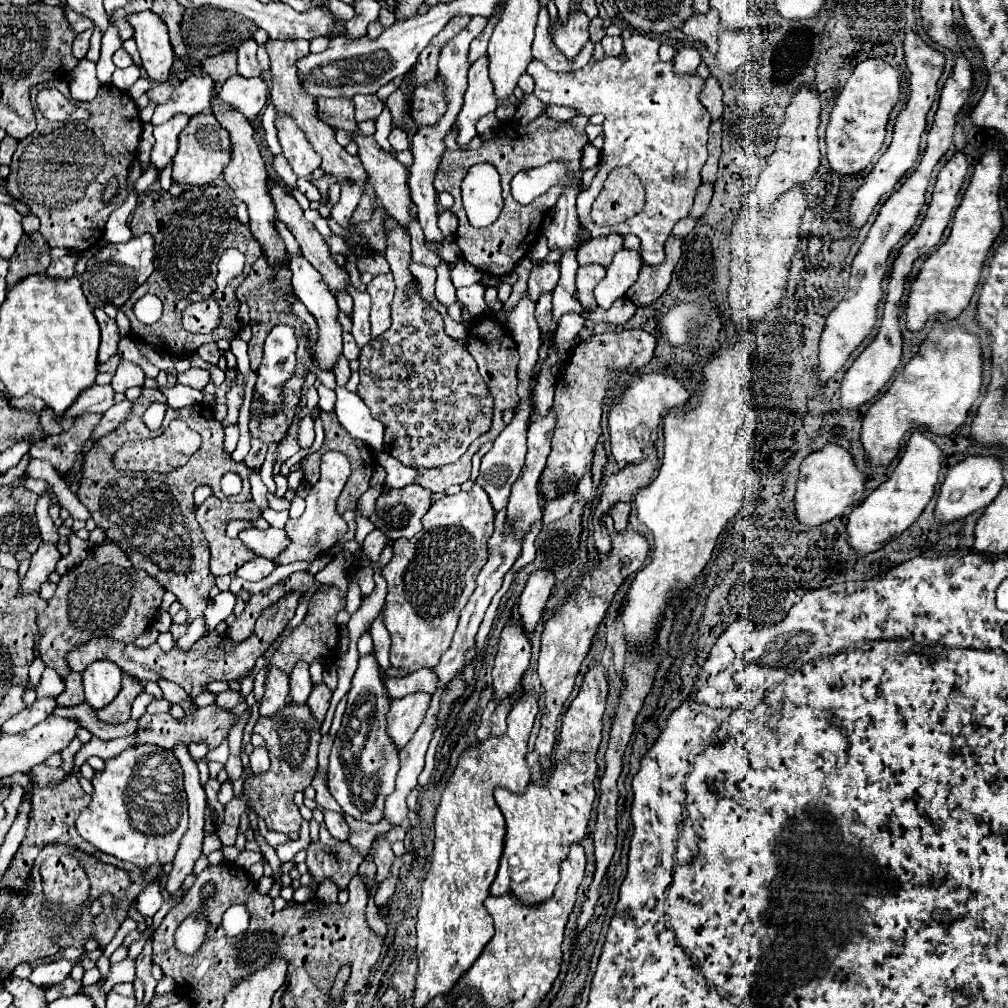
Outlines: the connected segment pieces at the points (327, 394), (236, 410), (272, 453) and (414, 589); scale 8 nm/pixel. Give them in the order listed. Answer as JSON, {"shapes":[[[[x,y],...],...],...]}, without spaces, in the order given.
{"shapes":[[[[318,386],[318,394],[320,394],[320,400],[318,400],[318,406],[326,412],[332,412],[334,410],[334,390],[328,390],[326,386]]],[[[246,378],[242,382],[242,386],[232,386],[230,392],[226,394],[226,406],[228,406],[228,414],[222,421],[222,426],[225,428],[229,424],[238,424],[238,414],[240,414],[240,406],[244,400],[244,388],[246,388]]],[[[272,442],[268,445],[268,452],[264,464],[262,465],[260,476],[262,481],[266,484],[268,491],[275,494],[276,484],[273,481],[272,471],[276,462],[276,450],[280,442]]],[[[474,486],[470,492],[458,492],[436,500],[422,518],[422,532],[410,540],[394,540],[394,556],[390,564],[382,570],[388,582],[386,602],[382,606],[384,626],[392,638],[390,662],[396,668],[406,668],[408,672],[420,668],[434,668],[442,652],[450,646],[454,628],[458,624],[458,612],[466,604],[466,596],[474,592],[474,576],[478,568],[486,564],[486,544],[494,532],[494,514],[488,494],[484,488]]]]}

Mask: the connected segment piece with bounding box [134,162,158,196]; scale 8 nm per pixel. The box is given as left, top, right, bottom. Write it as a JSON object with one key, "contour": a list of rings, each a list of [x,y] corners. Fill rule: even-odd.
{"contour":[[[150,162],[148,172],[142,174],[142,176],[134,182],[134,192],[136,192],[138,196],[144,194],[156,180],[158,180],[158,176],[156,176],[156,172],[154,172],[154,165]]]}

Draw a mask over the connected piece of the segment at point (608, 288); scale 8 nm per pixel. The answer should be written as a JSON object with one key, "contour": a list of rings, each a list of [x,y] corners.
{"contour":[[[622,248],[614,254],[612,264],[606,268],[606,276],[596,284],[594,298],[600,308],[610,308],[616,298],[622,298],[626,290],[636,282],[642,268],[642,258],[636,250]]]}

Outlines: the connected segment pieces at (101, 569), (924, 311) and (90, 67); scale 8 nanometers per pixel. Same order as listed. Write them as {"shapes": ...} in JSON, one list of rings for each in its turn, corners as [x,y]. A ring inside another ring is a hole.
{"shapes":[[[[104,542],[88,550],[88,556],[60,578],[54,596],[42,612],[40,630],[40,658],[62,678],[70,674],[66,652],[94,636],[108,636],[120,642],[134,642],[148,630],[158,614],[164,588],[144,570],[136,570],[126,554],[114,544]]],[[[990,148],[976,164],[976,170],[962,196],[962,202],[954,212],[950,236],[938,248],[938,252],[930,254],[924,260],[916,280],[910,286],[906,302],[906,328],[910,332],[920,332],[930,316],[944,316],[948,320],[954,320],[968,306],[976,290],[986,254],[1002,230],[1002,216],[998,204],[1002,168],[1004,160],[998,148]]],[[[80,60],[76,64],[76,68],[72,68],[68,72],[68,80],[70,80],[70,92],[72,92],[72,98],[76,102],[90,102],[94,100],[98,88],[100,88],[100,82],[96,78],[96,64],[90,62],[90,60]]]]}

